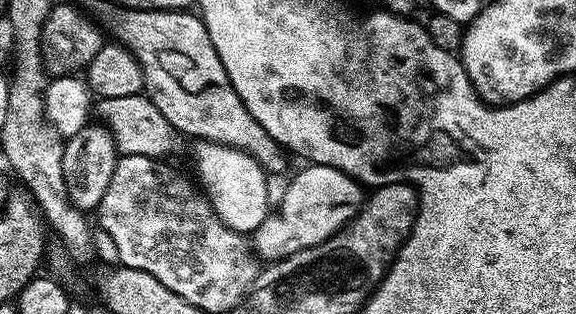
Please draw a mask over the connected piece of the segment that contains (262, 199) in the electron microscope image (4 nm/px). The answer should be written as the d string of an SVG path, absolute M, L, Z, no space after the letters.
M196 140L195 173L198 184L215 208L215 214L231 229L244 235L254 234L257 227L267 217L268 174L247 153L228 145L218 145L213 141Z

